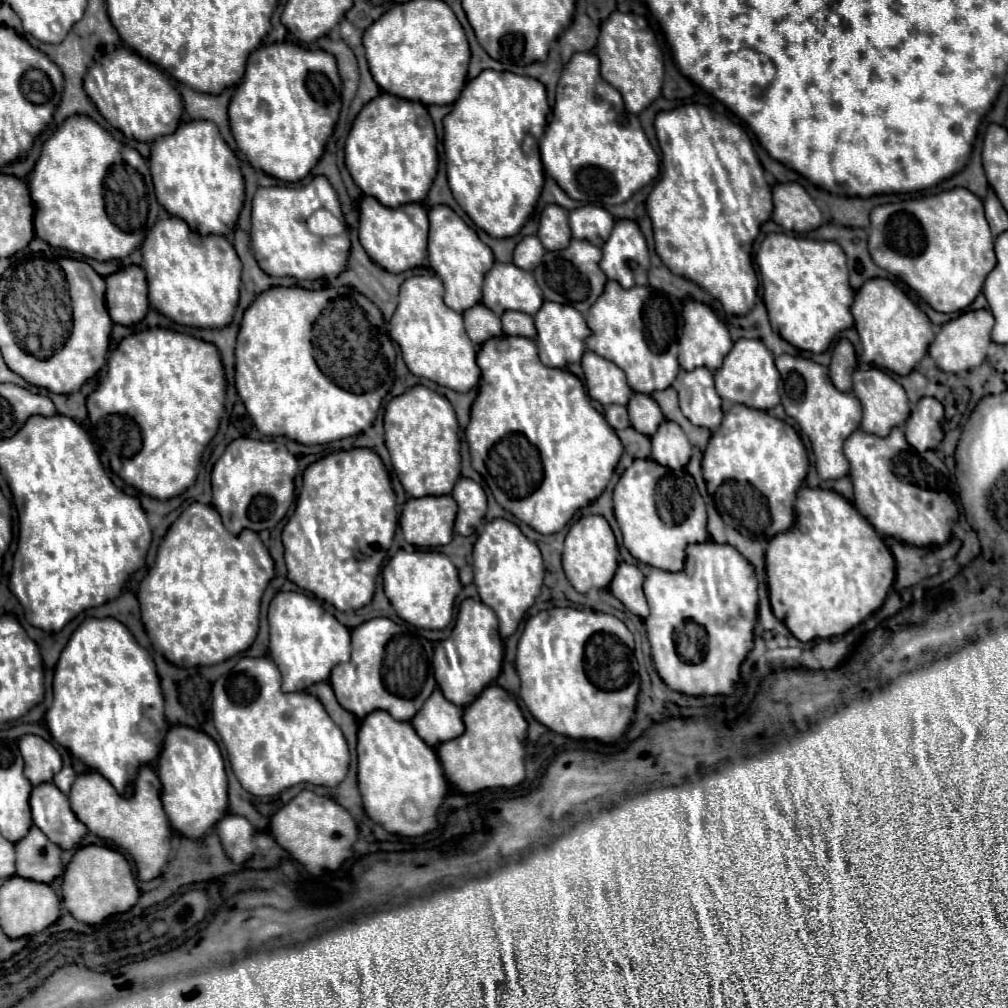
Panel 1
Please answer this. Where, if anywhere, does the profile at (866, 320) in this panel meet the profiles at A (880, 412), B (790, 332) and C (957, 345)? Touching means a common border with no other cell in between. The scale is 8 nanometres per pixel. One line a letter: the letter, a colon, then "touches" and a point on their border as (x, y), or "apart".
A: touches (881, 369)
B: touches (850, 309)
C: touches (932, 340)

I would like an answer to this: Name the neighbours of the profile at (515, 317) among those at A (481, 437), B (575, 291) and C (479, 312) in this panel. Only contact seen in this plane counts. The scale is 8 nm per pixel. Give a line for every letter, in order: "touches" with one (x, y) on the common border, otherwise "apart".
A: touches (518, 335)
B: apart
C: touches (501, 325)

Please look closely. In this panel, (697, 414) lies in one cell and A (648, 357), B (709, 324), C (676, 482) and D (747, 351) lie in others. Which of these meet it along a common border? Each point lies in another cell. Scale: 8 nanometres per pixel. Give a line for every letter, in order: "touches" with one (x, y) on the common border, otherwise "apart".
A: touches (677, 378)
B: touches (699, 367)
C: apart
D: touches (716, 390)

